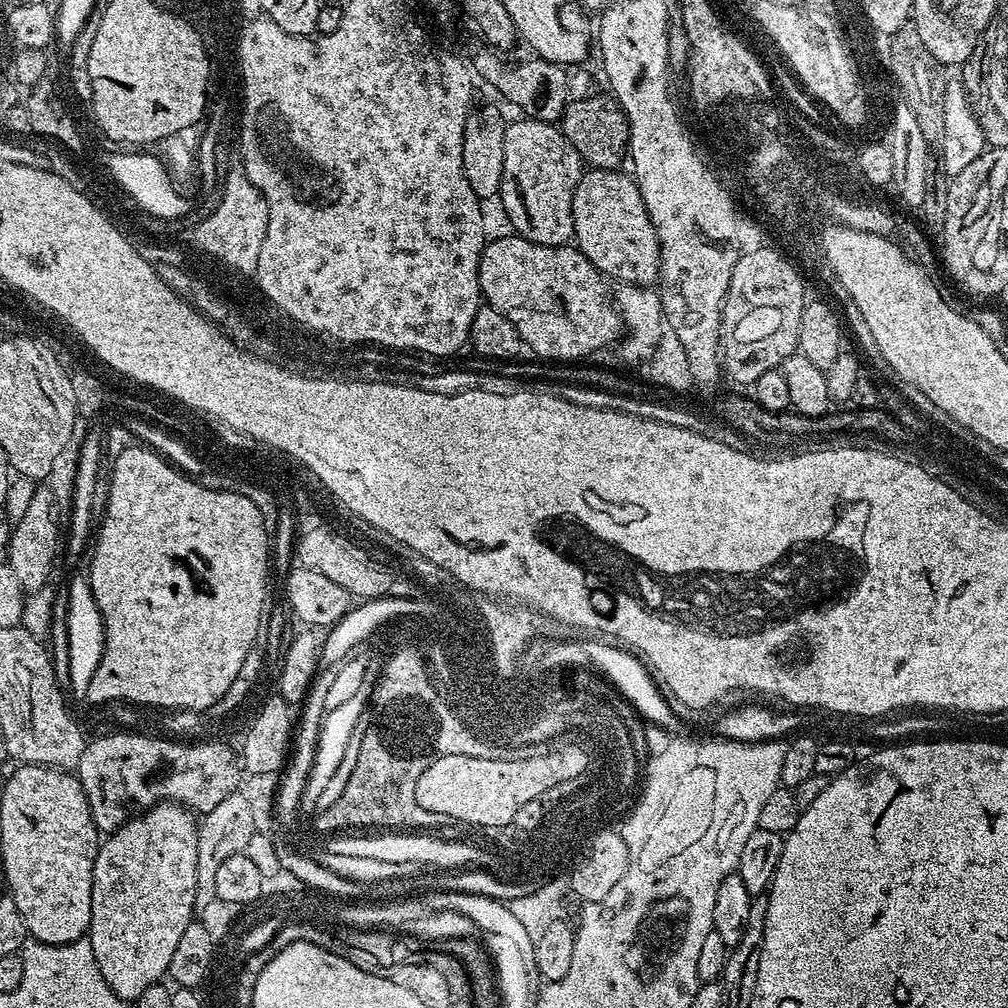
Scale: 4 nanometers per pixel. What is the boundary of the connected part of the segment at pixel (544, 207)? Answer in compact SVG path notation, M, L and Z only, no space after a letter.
M535 118L516 120L504 129L506 142L502 154L502 186L500 198L505 203L506 211L513 222L515 235L526 238L542 246L558 246L567 244L573 239L574 214L571 206L574 201L575 188L580 183L581 176L586 171L586 165L581 160L578 150L564 136L555 123L540 121Z

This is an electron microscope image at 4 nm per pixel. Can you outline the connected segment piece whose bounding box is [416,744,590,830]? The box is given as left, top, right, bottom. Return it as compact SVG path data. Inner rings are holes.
M576 744L556 748L553 752L540 752L537 756L526 755L521 755L521 760L505 758L502 761L466 756L435 757L418 778L417 802L434 814L446 814L467 824L501 830L520 816L519 812L526 809L531 799L559 783L583 777L590 768L589 749Z

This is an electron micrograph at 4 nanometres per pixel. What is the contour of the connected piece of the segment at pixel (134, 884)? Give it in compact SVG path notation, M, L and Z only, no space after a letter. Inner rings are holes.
M171 802L141 811L116 832L103 837L92 871L90 926L86 938L94 950L98 970L102 970L118 998L135 1002L142 990L161 983L168 976L170 958L174 958L174 950L186 926L194 923L192 912L197 911L199 837L197 817L183 804Z

